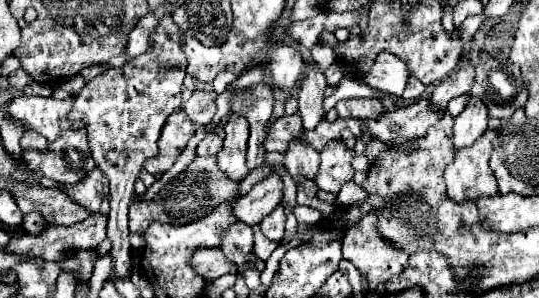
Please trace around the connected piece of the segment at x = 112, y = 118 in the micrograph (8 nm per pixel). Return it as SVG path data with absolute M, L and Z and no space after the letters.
M163 17L159 29L151 35L151 51L135 57L123 67L111 67L103 75L85 83L77 95L67 119L83 121L87 125L87 137L91 145L91 155L97 167L107 175L111 185L111 213L107 223L107 239L111 241L109 257L113 269L107 281L129 279L131 277L131 245L127 227L127 207L135 195L133 185L139 179L139 171L149 157L159 153L157 141L167 117L181 107L181 89L187 59L179 43L179 27L171 17Z

